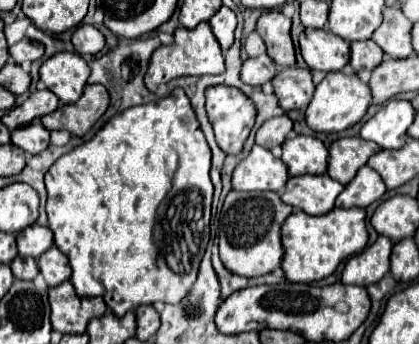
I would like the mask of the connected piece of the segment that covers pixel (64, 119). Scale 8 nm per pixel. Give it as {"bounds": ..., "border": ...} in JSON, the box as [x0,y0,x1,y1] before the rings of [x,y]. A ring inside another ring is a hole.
{"bounds":[42,85,110,137],"border":[[[86,85],[82,97],[76,103],[60,105],[54,113],[42,117],[42,125],[52,129],[66,129],[76,137],[84,137],[88,129],[104,115],[108,109],[110,97],[102,85]]]}

